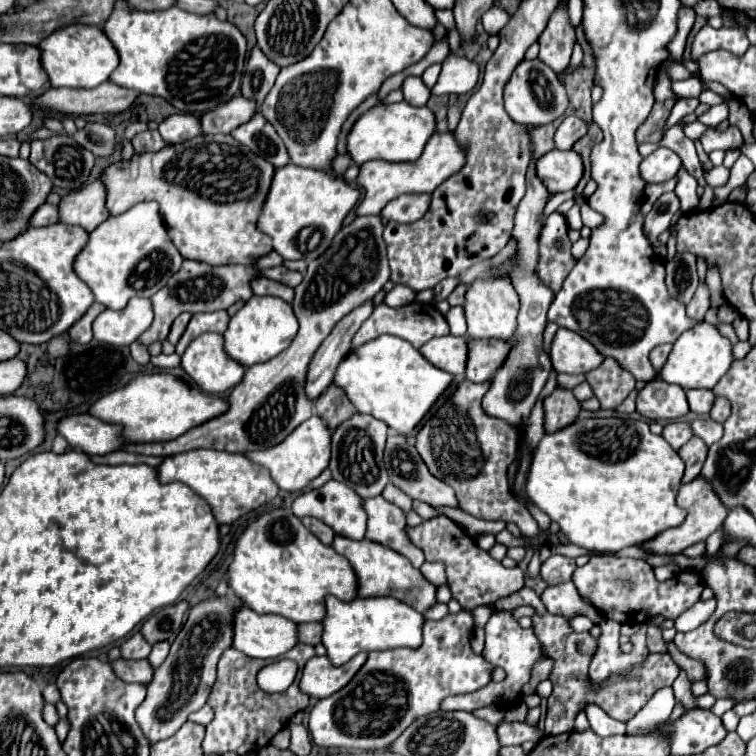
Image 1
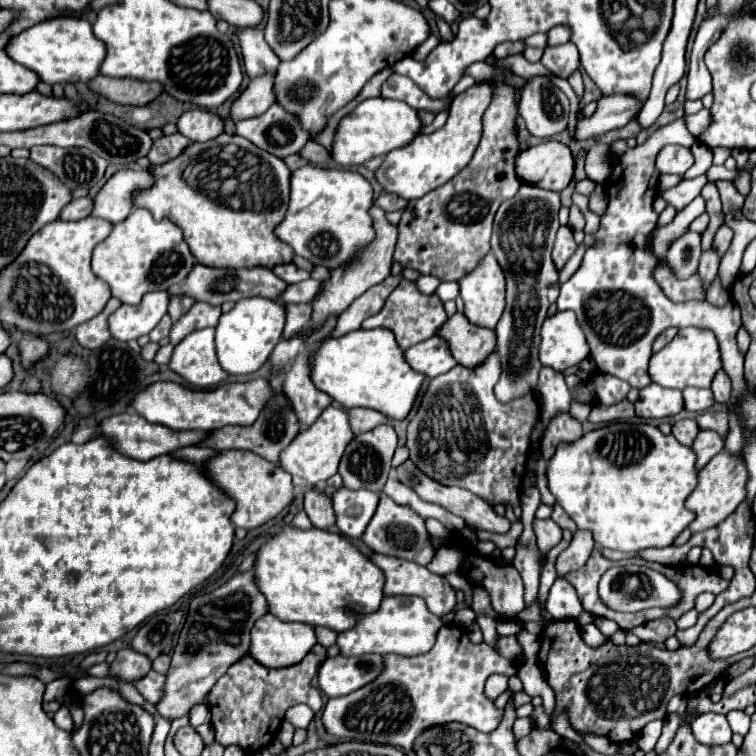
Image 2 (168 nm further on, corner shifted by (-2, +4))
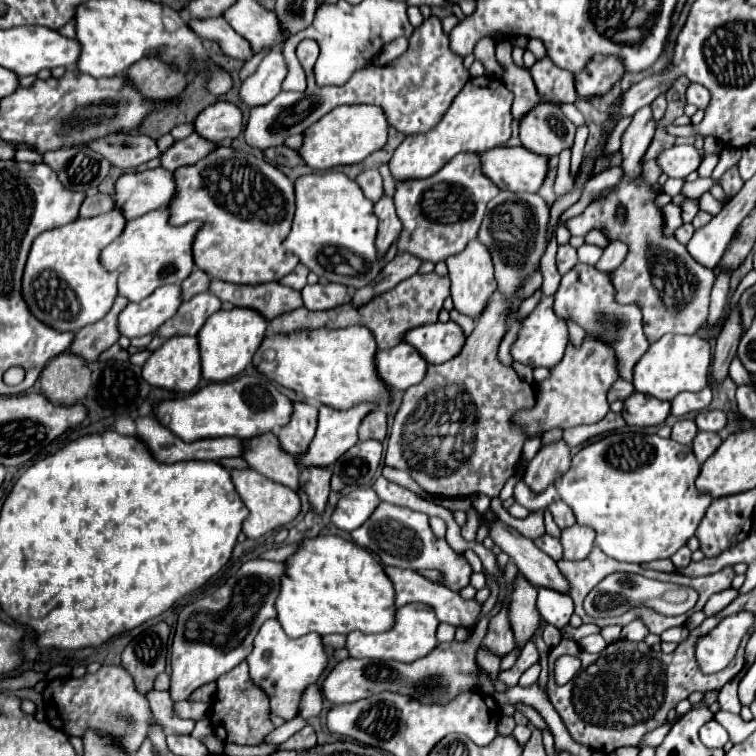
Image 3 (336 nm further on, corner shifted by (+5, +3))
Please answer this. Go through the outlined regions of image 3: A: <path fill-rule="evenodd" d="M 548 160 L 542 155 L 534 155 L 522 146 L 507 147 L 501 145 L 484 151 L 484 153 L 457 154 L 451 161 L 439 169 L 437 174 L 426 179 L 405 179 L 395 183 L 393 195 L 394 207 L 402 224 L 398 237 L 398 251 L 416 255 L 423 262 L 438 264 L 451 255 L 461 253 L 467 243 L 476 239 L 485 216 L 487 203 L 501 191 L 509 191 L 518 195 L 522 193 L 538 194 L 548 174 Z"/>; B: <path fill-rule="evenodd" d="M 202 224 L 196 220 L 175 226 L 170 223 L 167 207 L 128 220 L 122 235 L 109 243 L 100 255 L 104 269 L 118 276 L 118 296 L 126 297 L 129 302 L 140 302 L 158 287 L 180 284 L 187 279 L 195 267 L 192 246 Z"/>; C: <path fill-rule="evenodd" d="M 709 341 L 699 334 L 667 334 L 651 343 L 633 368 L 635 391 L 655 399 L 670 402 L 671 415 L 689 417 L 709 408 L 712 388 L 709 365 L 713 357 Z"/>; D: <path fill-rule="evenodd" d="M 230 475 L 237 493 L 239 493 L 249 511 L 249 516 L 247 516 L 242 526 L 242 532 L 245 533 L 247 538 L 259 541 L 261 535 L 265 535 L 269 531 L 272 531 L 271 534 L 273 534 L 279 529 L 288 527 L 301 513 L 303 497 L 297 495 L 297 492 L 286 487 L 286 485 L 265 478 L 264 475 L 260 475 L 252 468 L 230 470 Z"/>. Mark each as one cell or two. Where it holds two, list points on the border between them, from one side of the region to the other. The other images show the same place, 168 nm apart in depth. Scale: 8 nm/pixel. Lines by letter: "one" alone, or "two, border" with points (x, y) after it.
A: two, border (478, 154), (480, 171), (500, 191)
B: one
C: two, border (709, 385), (705, 385), (696, 391), (681, 391), (670, 402)
D: one

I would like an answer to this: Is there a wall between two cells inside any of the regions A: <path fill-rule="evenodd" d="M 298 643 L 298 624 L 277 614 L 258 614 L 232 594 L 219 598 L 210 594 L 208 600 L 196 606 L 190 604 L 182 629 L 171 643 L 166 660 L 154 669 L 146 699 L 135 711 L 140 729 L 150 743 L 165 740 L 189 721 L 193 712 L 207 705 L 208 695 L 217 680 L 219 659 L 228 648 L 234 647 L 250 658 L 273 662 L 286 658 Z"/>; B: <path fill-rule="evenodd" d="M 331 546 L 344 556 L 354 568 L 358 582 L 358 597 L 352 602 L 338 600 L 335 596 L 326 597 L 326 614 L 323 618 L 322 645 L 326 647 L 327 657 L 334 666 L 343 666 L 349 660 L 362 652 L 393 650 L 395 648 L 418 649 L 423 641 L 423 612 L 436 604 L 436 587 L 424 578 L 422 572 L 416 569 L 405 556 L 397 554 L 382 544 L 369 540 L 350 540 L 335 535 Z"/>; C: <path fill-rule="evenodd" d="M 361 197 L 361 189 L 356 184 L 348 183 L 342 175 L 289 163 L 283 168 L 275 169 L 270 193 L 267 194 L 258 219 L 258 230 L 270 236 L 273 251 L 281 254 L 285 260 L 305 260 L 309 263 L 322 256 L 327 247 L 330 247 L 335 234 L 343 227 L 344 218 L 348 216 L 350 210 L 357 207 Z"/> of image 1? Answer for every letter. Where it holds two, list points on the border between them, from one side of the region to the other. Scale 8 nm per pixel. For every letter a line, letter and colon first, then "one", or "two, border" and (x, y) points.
A: two, border (244, 607), (241, 606), (234, 613), (233, 646)
B: two, border (358, 597), (390, 595), (408, 603), (421, 613)
C: one

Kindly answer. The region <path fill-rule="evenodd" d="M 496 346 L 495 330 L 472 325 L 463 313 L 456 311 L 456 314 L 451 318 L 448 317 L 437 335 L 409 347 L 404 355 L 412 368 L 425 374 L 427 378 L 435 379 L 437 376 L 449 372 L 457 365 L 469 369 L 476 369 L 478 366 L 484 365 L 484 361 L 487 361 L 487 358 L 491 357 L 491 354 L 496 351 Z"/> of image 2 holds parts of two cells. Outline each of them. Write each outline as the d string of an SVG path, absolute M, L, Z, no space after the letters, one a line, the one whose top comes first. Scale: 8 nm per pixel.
M459 311L448 317L437 335L447 339L457 365L469 369L484 365L484 361L496 351L496 331L472 325Z
M438 335L409 347L404 355L412 368L430 379L435 379L457 366L451 345L448 345L447 339Z

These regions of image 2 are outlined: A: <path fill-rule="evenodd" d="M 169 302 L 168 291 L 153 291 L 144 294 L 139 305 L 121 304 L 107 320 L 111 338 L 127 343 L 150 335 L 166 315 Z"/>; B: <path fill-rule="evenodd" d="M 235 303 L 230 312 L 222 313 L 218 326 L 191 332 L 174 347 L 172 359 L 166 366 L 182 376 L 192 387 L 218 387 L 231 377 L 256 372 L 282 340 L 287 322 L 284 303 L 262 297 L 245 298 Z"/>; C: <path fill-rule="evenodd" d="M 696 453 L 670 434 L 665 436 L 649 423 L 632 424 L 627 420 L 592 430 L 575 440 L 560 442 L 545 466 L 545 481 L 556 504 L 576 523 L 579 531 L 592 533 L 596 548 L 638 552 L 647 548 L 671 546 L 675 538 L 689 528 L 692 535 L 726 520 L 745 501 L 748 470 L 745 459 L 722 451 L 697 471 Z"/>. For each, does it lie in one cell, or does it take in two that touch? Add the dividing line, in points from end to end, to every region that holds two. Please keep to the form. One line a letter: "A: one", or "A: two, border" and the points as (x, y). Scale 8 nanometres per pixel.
A: one
B: two, border (215, 328), (214, 344), (217, 361), (231, 376)
C: two, border (697, 471), (697, 482), (684, 501), (685, 507), (695, 516), (687, 527)

